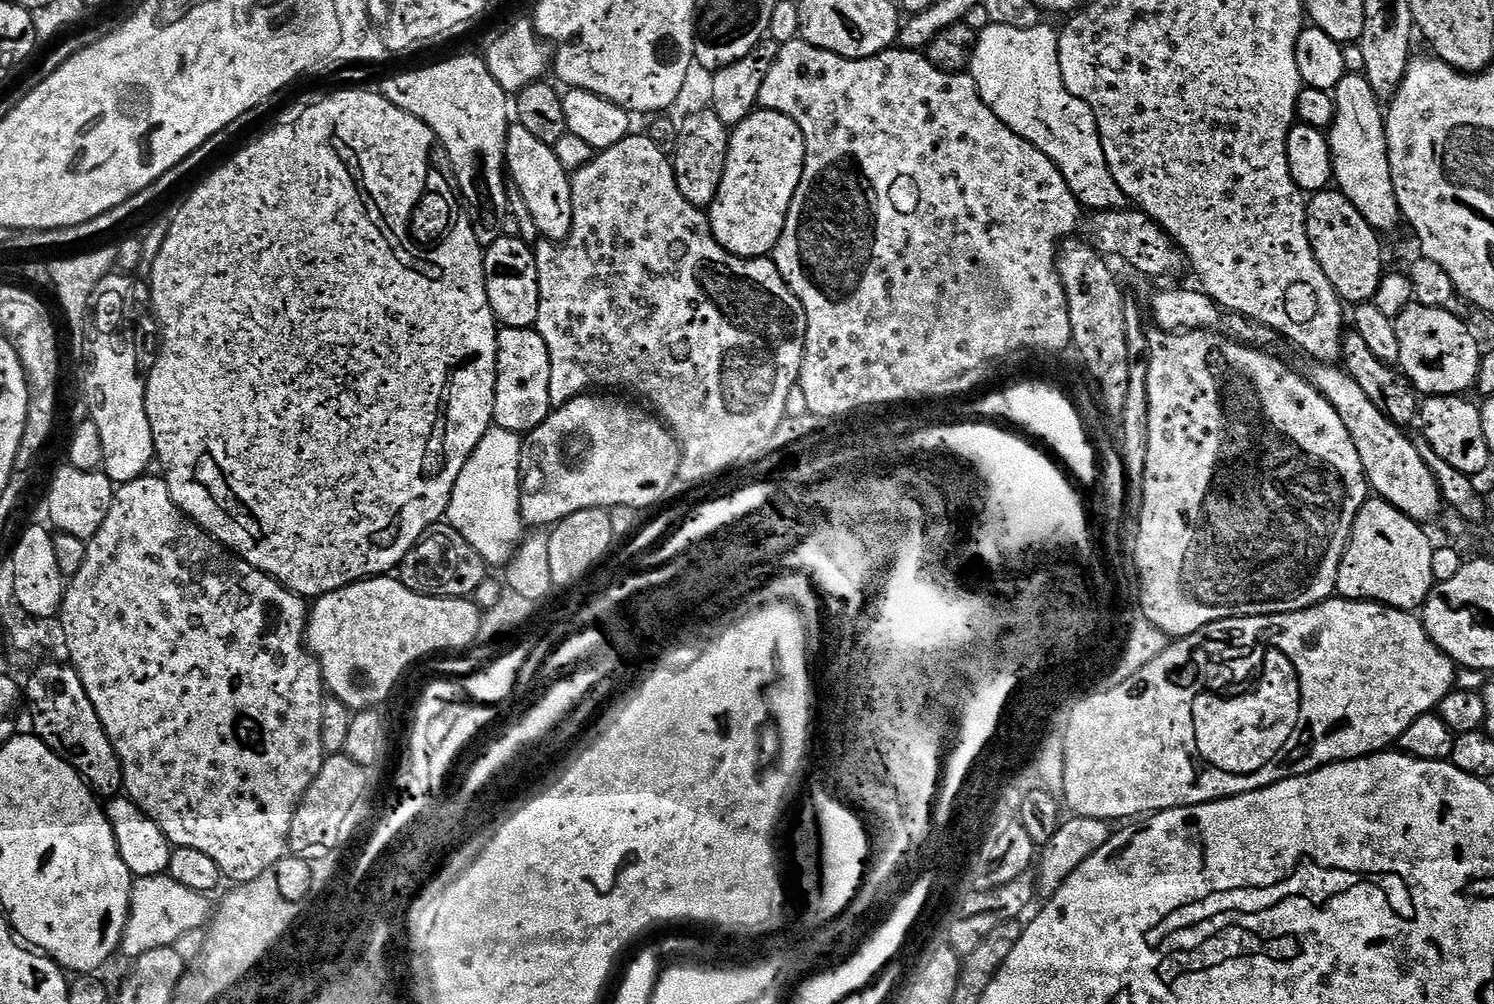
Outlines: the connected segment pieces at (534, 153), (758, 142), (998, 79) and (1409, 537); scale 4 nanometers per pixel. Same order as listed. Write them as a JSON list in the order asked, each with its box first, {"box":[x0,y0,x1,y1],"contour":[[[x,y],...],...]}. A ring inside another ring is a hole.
[{"box":[506,123,574,243],"contour":[[[520,123],[511,125],[506,148],[507,171],[511,181],[516,182],[520,190],[520,196],[536,223],[539,235],[543,239],[553,243],[563,243],[572,235],[572,219],[574,218],[574,206],[572,205],[572,184],[570,172],[559,161],[555,147],[546,142],[538,142],[530,130],[526,130]]]},{"box":[710,110,805,257],"contour":[[[757,110],[735,125],[730,132],[724,180],[710,209],[716,241],[736,256],[767,257],[768,251],[781,243],[805,163],[804,136],[789,116]]]},{"box":[970,22,1126,209],"contour":[[[1044,22],[1034,29],[1014,29],[991,23],[979,33],[970,75],[976,80],[980,96],[990,106],[990,110],[994,110],[998,119],[1055,162],[1070,190],[1085,209],[1123,209],[1126,197],[1108,169],[1104,147],[1100,144],[1100,132],[1096,129],[1096,116],[1086,102],[1071,96],[1062,82],[1062,70],[1058,62],[1059,45],[1057,29],[1047,28]]]},{"box":[1336,498,1434,612],"contour":[[[1369,498],[1356,516],[1348,548],[1338,566],[1336,592],[1346,600],[1370,600],[1404,612],[1423,609],[1434,587],[1434,544],[1424,532],[1393,504]]]}]

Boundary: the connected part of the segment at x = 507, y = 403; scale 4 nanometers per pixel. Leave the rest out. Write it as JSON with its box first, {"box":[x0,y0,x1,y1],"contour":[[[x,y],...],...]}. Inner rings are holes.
{"box":[495,327,554,434],"contour":[[[501,327],[496,341],[498,342],[498,366],[496,367],[495,427],[504,428],[507,432],[529,434],[536,427],[542,426],[548,416],[554,411],[554,405],[550,396],[552,363],[550,362],[548,347],[535,328]]]}

